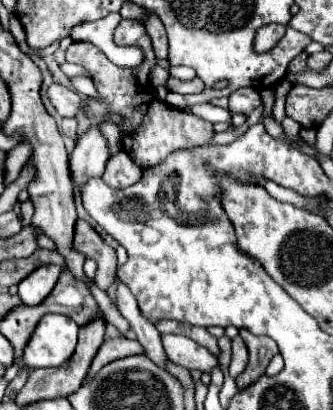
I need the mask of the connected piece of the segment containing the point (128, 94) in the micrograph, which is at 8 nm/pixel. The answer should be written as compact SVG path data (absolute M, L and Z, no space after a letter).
M122 19L115 30L114 40L118 45L136 45L140 46L146 54L146 60L138 68L120 68L114 66L104 58L104 54L90 42L76 42L68 46L66 50L66 62L80 64L88 70L88 74L94 80L94 86L98 90L98 98L88 98L86 102L86 116L92 124L112 120L112 114L120 116L122 120L118 122L120 130L120 142L122 150L142 168L150 168L164 160L172 150L180 148L192 148L192 146L202 146L212 142L214 138L214 126L206 122L204 118L178 110L168 106L164 100L158 100L154 94L152 84L148 82L150 78L150 66L156 64L156 56L152 50L150 36L146 34L144 26L140 22L132 22L129 19Z

